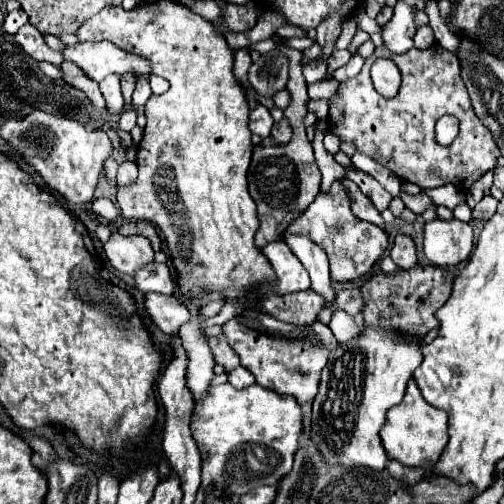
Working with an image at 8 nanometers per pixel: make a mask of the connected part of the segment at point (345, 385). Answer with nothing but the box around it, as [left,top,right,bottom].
[310,329,422,471]

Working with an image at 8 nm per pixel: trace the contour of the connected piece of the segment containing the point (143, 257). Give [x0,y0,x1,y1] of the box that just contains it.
[104,233,154,275]

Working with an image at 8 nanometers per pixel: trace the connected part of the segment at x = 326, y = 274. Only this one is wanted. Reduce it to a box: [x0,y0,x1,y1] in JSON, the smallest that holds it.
[284,235,336,307]

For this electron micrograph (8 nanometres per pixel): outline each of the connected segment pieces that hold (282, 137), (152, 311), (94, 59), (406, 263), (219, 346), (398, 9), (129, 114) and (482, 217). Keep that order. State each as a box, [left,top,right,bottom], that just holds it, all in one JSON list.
[[272,119,292,145],[146,293,192,335],[60,41,152,83],[390,235,418,269],[210,335,240,371],[382,1,414,53],[118,109,136,133],[472,195,498,221]]

